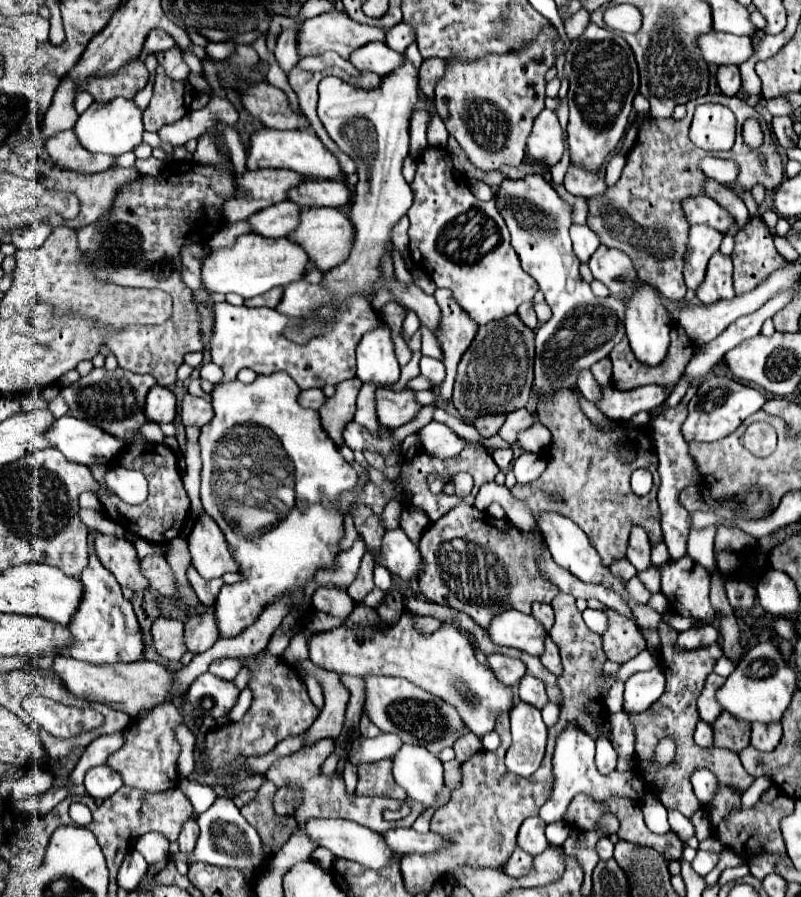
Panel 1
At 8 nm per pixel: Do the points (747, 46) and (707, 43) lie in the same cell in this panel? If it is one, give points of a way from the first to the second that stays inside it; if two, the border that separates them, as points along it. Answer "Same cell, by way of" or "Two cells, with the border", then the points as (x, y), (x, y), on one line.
Same cell, by way of (727, 46)

